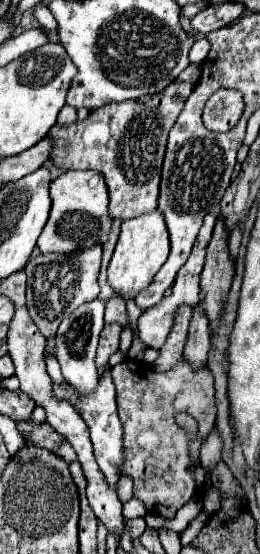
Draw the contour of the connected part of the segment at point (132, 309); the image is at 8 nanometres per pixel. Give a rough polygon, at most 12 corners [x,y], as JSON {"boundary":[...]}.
{"boundary":[[134,300],[126,303],[134,336],[138,336],[137,320],[142,314]]}

